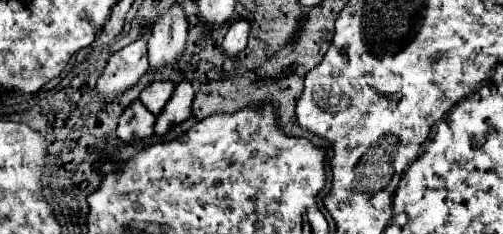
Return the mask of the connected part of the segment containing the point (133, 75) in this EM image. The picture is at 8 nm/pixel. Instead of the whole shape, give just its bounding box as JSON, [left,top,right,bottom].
[96,39,148,99]

